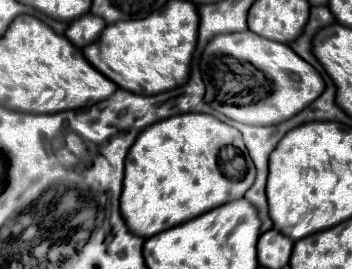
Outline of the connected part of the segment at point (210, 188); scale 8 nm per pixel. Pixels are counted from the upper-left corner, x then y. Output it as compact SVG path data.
M206 113L174 115L146 127L130 147L120 211L128 229L148 239L212 209L212 205L240 199L252 187L254 177L256 169L238 129Z

